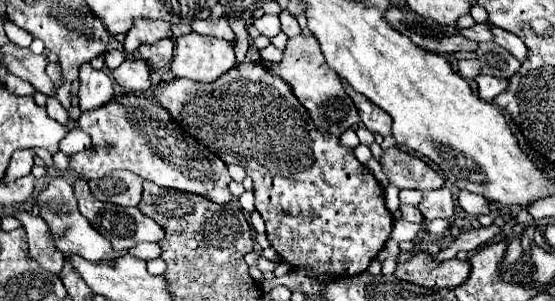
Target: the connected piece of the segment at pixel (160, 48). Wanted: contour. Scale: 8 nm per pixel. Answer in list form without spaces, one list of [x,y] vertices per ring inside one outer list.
[[[161,39],[153,45],[141,45],[137,51],[141,59],[147,61],[153,69],[165,69],[173,59],[173,39]]]

